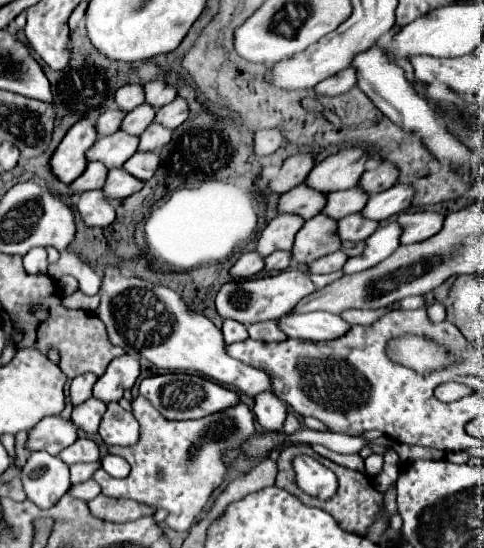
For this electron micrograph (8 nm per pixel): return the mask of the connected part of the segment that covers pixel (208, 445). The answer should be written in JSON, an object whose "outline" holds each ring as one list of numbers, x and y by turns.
{"outline":[[141,394,131,402,131,410,141,424,139,442,129,448,109,446,111,454,119,454,131,464,129,476,115,480,107,478,105,470,97,470,93,480,107,496,129,498,155,506,157,510,169,510,165,524,185,532,195,524,197,514,207,504,211,492,225,480,227,464,223,464,221,454,229,448,241,448,241,442,255,432,253,414,247,404,239,404,233,406,233,410,223,410,199,420,167,420]]}

